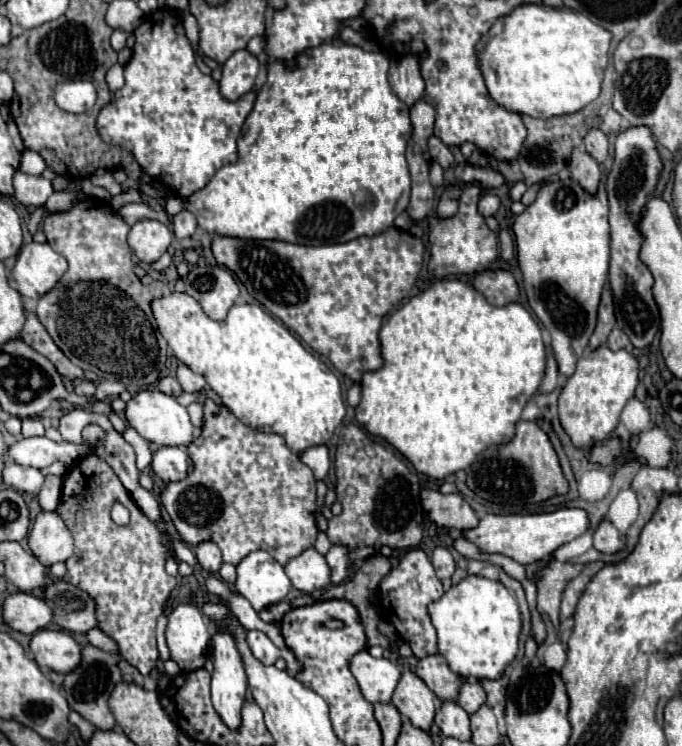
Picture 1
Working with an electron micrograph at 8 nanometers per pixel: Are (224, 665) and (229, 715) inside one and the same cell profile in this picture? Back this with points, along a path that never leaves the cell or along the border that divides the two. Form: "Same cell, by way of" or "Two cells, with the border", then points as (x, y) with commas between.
Same cell, by way of (226, 702)

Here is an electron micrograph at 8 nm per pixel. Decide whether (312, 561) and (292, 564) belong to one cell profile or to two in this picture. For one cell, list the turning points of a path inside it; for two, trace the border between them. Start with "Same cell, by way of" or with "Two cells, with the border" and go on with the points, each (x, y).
Same cell, by way of (310, 569)

